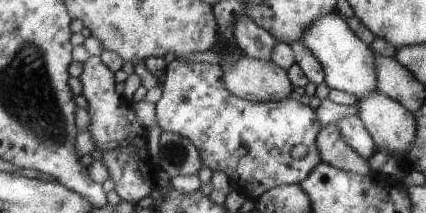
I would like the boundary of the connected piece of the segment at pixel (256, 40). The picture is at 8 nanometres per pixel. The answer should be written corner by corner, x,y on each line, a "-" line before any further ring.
247,16
236,18
236,43
245,55
258,60
271,60
279,40

